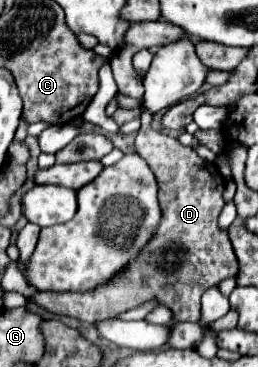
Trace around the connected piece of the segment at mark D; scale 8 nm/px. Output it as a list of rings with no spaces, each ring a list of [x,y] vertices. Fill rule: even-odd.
[[[152,113],[142,115],[142,127],[136,137],[136,151],[150,163],[160,187],[158,199],[162,207],[162,223],[154,235],[154,241],[142,249],[138,263],[118,275],[114,283],[102,285],[88,293],[40,291],[38,295],[34,295],[32,301],[46,307],[48,311],[94,323],[98,319],[120,315],[150,299],[158,299],[158,303],[174,311],[174,321],[198,321],[202,293],[208,287],[216,287],[222,279],[238,273],[238,259],[232,251],[228,231],[220,229],[218,225],[218,217],[224,207],[222,173],[216,167],[208,167],[214,163],[198,157],[192,147],[184,147],[178,139],[150,129],[150,121]],[[166,251],[176,251],[182,261],[166,265]]]

